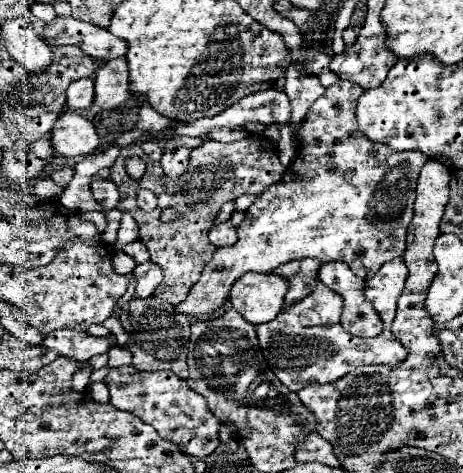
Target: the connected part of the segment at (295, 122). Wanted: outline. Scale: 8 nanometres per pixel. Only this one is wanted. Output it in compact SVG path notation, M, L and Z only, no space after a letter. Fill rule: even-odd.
M288 67L286 69L286 83L284 83L284 91L290 97L292 103L292 113L290 113L290 127L296 129L298 125L304 123L306 113L310 109L310 105L326 91L326 87L316 79L316 77L302 77L298 75L296 67Z

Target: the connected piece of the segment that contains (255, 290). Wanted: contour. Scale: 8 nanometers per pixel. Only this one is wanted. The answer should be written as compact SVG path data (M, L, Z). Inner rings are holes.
M248 273L234 283L230 303L250 323L268 323L280 313L288 287L278 273Z

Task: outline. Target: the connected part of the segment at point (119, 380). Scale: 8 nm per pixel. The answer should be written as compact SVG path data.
M118 367L118 369L110 369L110 373L106 375L106 385L110 391L110 403L114 407L120 407L122 411L130 411L134 415L138 415L144 423L150 423L156 427L156 431L164 437L170 439L172 443L176 443L180 447L180 451L184 451L186 455L192 457L206 457L210 455L218 445L220 445L220 437L218 437L218 427L220 421L216 425L216 417L212 415L212 411L208 411L206 399L202 395L198 395L196 391L192 391L188 387L188 383L184 379L180 379L178 375L174 375L172 371L156 371L156 373L144 373L144 371L136 371L136 367Z

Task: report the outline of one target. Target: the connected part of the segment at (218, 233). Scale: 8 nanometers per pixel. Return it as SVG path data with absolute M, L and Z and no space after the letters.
M228 221L220 223L220 225L214 225L210 229L210 241L216 247L224 247L224 245L236 243L236 225L232 225Z

